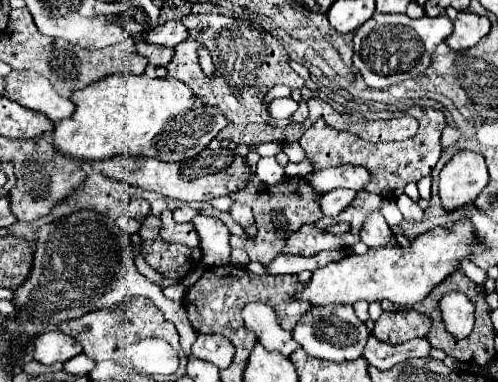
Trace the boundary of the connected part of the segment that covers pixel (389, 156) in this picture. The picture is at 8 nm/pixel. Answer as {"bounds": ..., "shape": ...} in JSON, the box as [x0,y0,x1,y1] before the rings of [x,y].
{"bounds":[300,107,446,199],"shape":[[[418,107],[418,121],[418,133],[412,139],[400,143],[368,143],[352,133],[340,133],[334,127],[326,125],[322,119],[318,119],[304,131],[304,135],[300,137],[300,145],[306,151],[306,157],[314,165],[314,169],[326,169],[344,163],[368,167],[372,171],[372,183],[366,187],[366,191],[378,193],[384,199],[396,199],[404,193],[406,183],[420,181],[422,177],[430,175],[442,151],[440,133],[446,127],[444,113],[432,107]]]}

